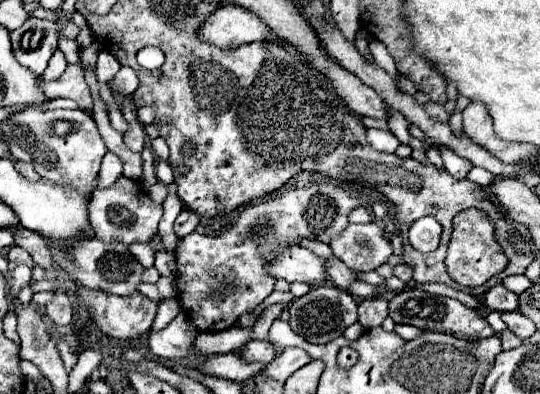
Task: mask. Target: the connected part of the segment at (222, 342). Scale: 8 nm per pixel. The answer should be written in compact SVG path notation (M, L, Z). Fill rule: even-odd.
M233 325L219 333L199 333L195 339L195 349L201 355L229 353L229 351L241 349L251 339L251 331L253 331L253 325L251 327Z

